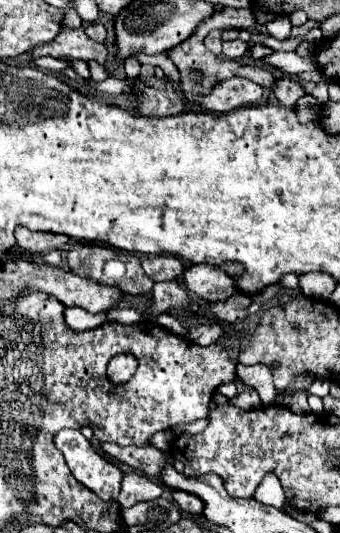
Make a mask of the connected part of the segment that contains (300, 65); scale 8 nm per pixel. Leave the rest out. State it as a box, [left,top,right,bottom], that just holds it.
[260,51,317,75]

